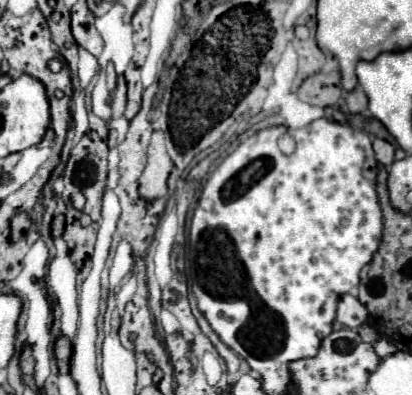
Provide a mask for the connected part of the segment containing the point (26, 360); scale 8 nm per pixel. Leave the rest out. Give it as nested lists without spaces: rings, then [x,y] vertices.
[[[25,345],[23,353],[21,353],[21,371],[25,377],[33,377],[33,367],[35,367],[35,359],[31,353],[31,345]]]

